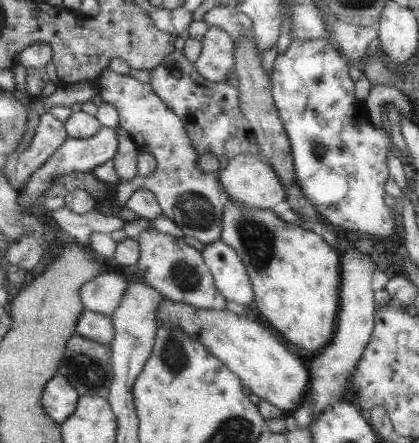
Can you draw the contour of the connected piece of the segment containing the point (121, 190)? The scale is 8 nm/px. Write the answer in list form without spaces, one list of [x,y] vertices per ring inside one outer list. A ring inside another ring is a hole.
[[[112,70],[99,77],[98,86],[102,101],[115,105],[119,111],[119,122],[138,144],[142,152],[154,155],[157,169],[150,176],[132,183],[119,183],[116,188],[116,204],[124,209],[134,192],[140,188],[152,191],[166,217],[173,219],[185,236],[195,238],[208,245],[222,238],[224,208],[228,196],[216,183],[216,177],[204,173],[198,167],[201,155],[194,149],[192,140],[180,116],[153,90],[150,82],[143,82],[128,74]]]

